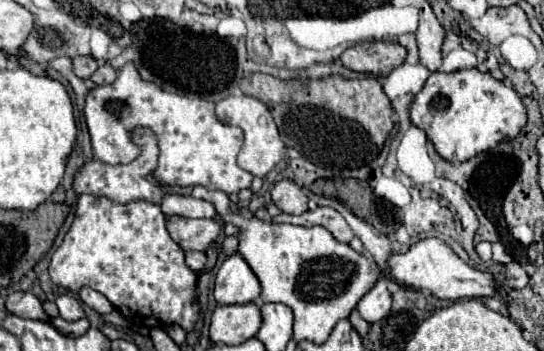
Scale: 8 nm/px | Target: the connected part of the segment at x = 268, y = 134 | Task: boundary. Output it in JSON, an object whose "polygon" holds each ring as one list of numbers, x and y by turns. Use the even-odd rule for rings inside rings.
{"polygon":[[231,95,231,97,225,97,223,101,217,103,215,113,223,123,237,125,245,133,243,147,237,155,237,163,239,163,241,169,247,169,249,173,253,173,257,177,263,177,283,159,285,143,281,141,277,125,275,125,275,121,273,121,273,117,271,117,271,113,269,113,269,109,263,101,259,101,255,97,249,97,249,95]]}

